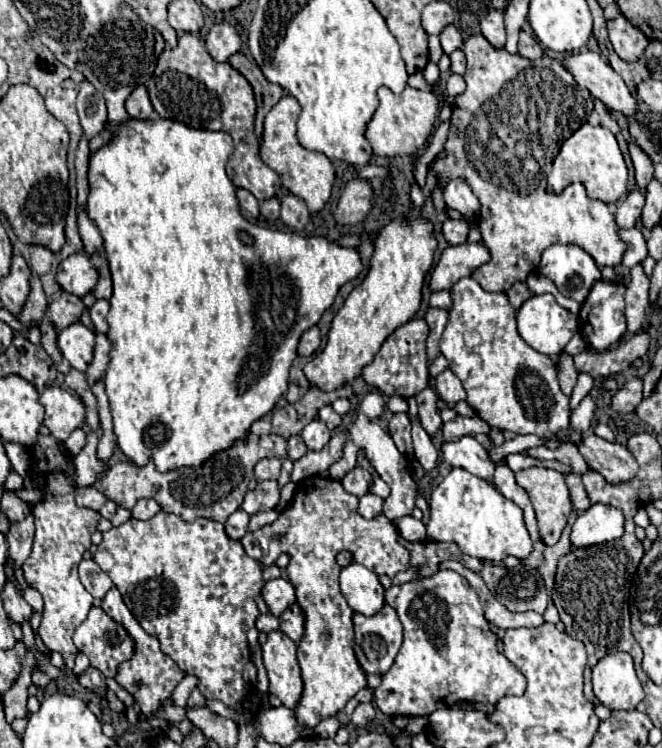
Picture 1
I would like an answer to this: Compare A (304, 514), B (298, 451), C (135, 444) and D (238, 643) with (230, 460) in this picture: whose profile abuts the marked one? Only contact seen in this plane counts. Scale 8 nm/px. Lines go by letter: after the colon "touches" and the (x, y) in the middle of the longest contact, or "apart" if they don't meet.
A: apart
B: touches (286, 448)
C: touches (184, 467)
D: touches (194, 519)

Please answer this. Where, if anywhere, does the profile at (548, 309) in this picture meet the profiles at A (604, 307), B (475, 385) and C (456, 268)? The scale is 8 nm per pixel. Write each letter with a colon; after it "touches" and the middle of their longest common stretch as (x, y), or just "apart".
A: touches (578, 322)
B: touches (527, 342)
C: apart

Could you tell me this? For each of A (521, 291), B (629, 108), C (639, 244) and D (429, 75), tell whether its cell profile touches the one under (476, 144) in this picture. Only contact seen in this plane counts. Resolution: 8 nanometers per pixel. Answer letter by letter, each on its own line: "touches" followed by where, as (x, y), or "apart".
A: touches (514, 283)
B: touches (576, 81)
C: touches (624, 244)
D: apart

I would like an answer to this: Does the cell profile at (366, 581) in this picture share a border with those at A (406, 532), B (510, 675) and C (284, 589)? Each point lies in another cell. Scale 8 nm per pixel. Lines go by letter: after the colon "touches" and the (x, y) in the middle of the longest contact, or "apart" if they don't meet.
A: apart
B: touches (384, 597)
C: apart

